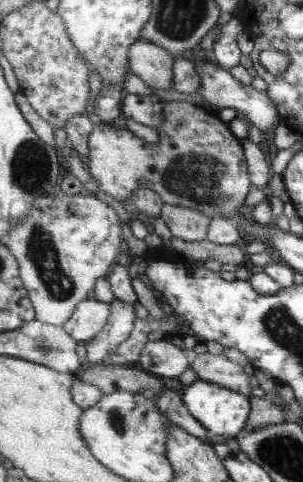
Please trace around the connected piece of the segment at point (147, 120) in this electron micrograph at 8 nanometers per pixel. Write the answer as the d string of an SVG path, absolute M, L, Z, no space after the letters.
M127 94L122 115L145 126L159 129L165 122L165 102L159 97Z

